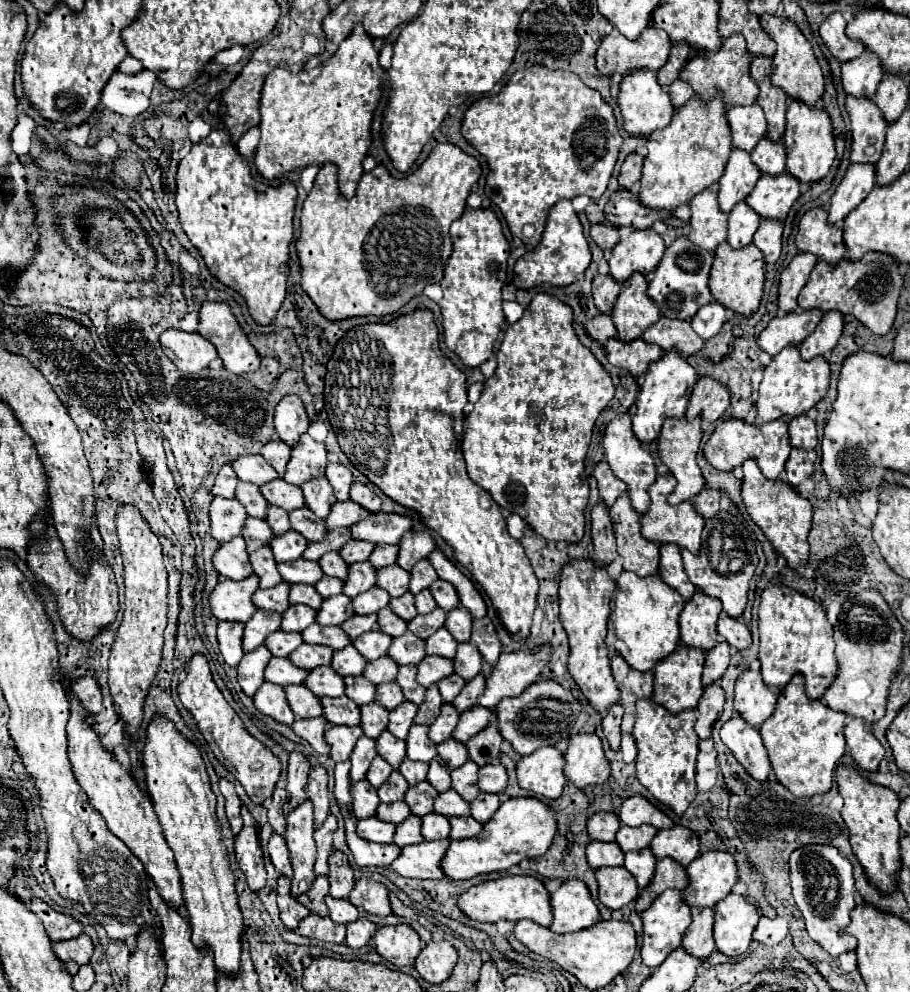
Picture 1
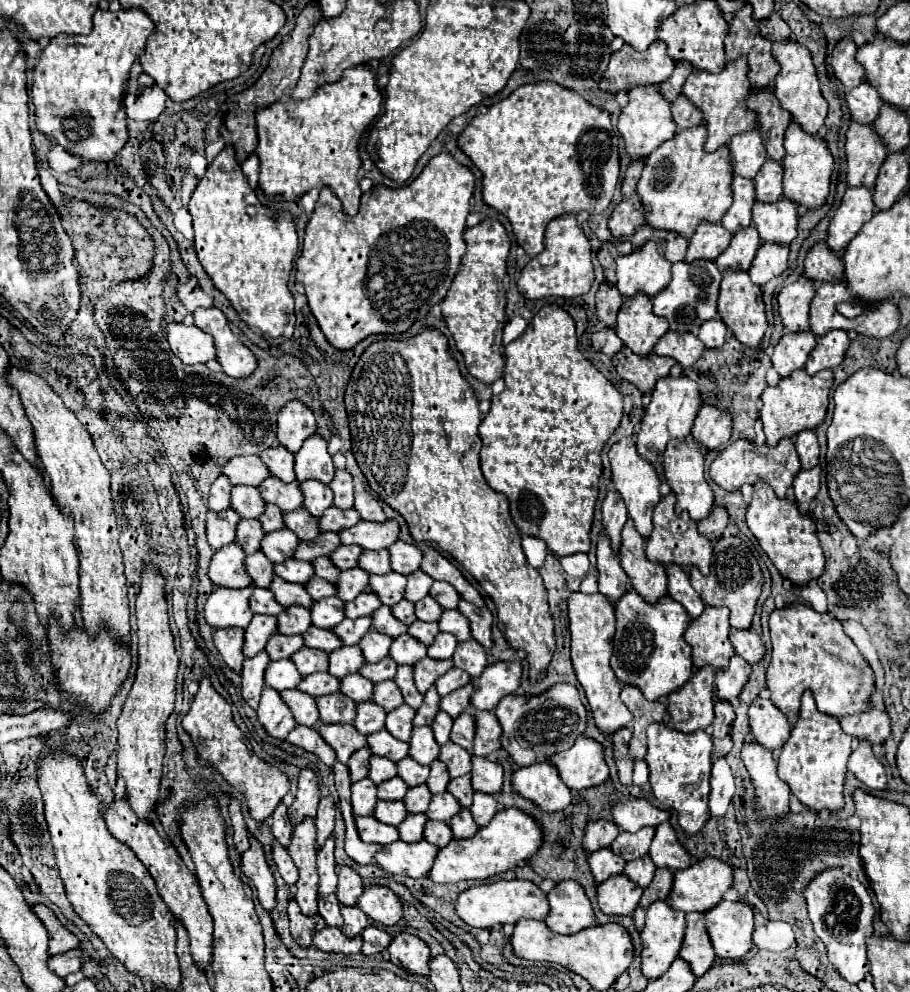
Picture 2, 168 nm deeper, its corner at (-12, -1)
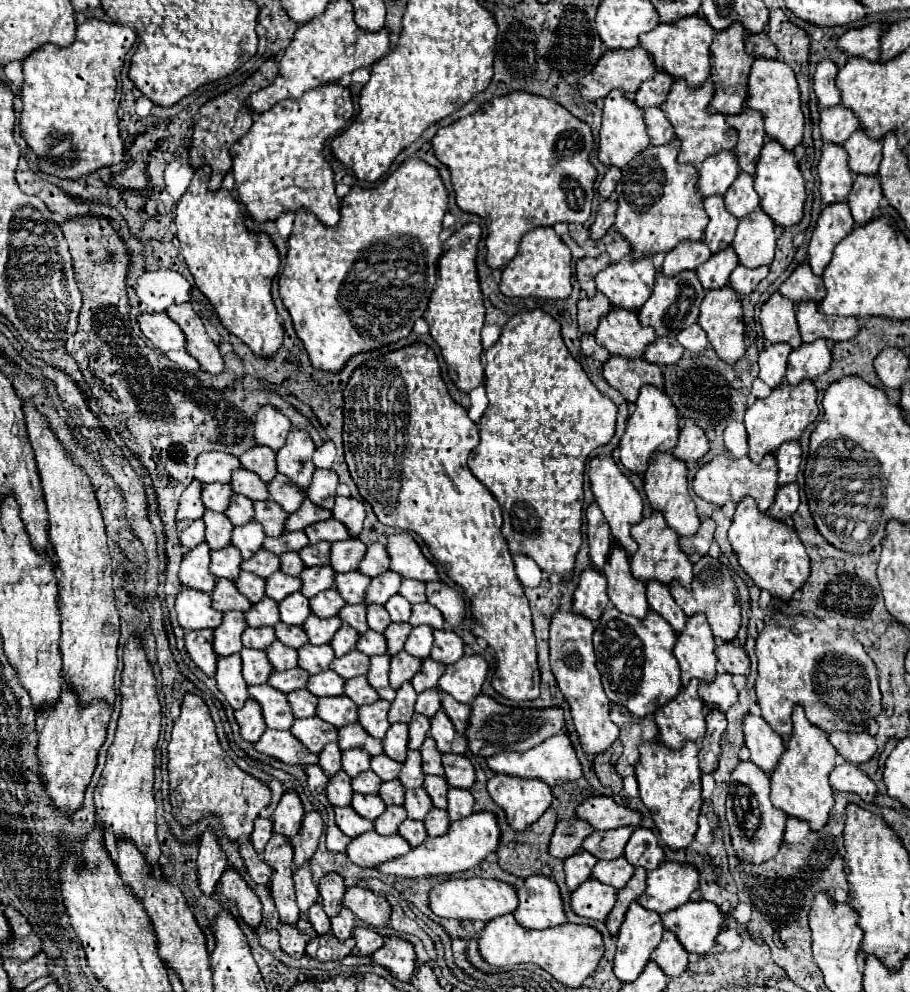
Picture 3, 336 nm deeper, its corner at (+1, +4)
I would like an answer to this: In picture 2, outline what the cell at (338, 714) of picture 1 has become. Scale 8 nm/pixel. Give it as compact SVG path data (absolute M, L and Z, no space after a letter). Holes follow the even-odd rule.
M328 694L316 698L318 710L320 710L320 720L324 724L354 724L356 718L356 702L348 700L344 694Z

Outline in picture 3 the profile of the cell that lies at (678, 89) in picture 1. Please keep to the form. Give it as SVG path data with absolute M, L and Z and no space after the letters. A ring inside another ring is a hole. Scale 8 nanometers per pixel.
M649 107L643 111L643 121L647 123L649 145L665 145L675 137L671 123L659 107Z

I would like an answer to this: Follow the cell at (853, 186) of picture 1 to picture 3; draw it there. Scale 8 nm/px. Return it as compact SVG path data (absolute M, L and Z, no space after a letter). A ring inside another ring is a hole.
M831 203L827 205L815 227L809 241L809 267L815 275L821 275L831 261L835 245L845 239L853 229L853 219L847 203Z

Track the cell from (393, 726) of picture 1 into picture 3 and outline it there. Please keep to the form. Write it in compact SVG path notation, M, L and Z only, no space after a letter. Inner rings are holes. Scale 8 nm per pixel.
M379 699L373 705L363 705L359 707L359 715L357 721L363 725L363 729L367 729L367 733L375 739L383 739L383 735L389 729L389 721L387 721L387 711L389 711L391 703Z

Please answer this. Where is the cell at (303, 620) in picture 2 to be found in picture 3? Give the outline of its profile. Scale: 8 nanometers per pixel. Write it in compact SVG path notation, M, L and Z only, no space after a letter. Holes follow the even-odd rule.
M263 597L251 607L251 611L245 611L245 623L249 627L273 627L275 623L279 623L277 603L269 597Z

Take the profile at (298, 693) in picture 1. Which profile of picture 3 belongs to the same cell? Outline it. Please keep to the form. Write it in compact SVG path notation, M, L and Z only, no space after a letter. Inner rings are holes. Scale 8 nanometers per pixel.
M249 685L249 697L261 705L263 719L269 729L289 729L293 723L291 707L287 707L287 697L275 691L271 685Z

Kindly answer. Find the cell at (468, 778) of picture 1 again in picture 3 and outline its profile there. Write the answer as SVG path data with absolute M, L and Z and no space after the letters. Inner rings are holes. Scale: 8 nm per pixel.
M425 775L423 787L427 791L427 795L433 801L433 807L437 809L445 809L447 807L447 783L443 777L437 775Z

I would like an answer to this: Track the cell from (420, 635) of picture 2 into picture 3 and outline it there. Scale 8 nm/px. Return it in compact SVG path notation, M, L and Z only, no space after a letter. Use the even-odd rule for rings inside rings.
M391 623L383 631L383 635L387 639L387 655L397 655L403 649L403 645L409 637L409 631L411 631L409 623Z

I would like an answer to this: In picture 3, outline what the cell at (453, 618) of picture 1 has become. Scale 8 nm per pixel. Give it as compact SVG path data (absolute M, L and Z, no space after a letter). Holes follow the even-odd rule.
M421 603L421 605L413 605L411 607L411 625L429 625L433 629L443 629L443 615L439 613L439 609L435 609L429 603Z

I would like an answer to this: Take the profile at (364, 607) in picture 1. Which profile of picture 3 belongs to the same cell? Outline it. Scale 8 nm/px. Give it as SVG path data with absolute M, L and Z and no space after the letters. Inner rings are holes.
M327 589L315 597L309 599L311 613L315 613L319 619L327 619L339 613L339 609L345 605L343 597L335 589Z

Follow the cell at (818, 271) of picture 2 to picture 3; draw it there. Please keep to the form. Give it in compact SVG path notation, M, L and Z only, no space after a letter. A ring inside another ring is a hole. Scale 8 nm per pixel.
M803 263L799 265L789 279L785 279L779 287L779 293L783 297L787 297L789 301L793 301L795 305L803 303L803 301L815 301L821 303L823 295L825 295L825 287L823 287L823 279L813 275L809 265Z

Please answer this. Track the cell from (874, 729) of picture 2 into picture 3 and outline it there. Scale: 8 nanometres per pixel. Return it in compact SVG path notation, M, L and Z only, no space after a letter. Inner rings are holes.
M835 731L829 735L829 741L845 761L855 763L855 765L867 763L877 753L875 737L871 737L869 733L853 735L853 733Z

